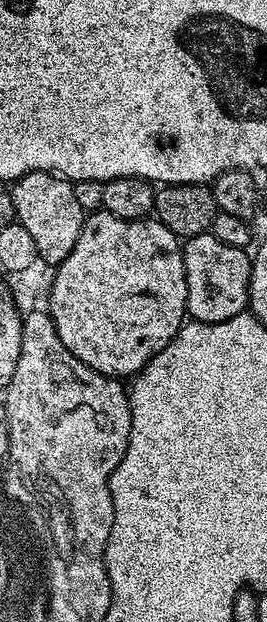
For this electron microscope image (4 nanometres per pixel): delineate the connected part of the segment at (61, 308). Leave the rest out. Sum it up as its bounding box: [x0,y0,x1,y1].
[45,209,188,379]

